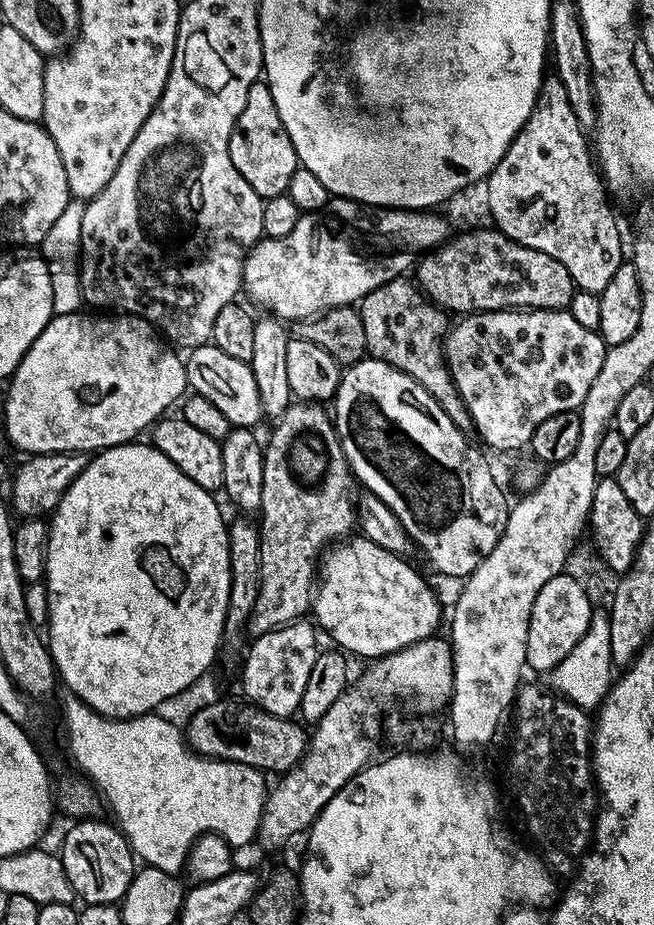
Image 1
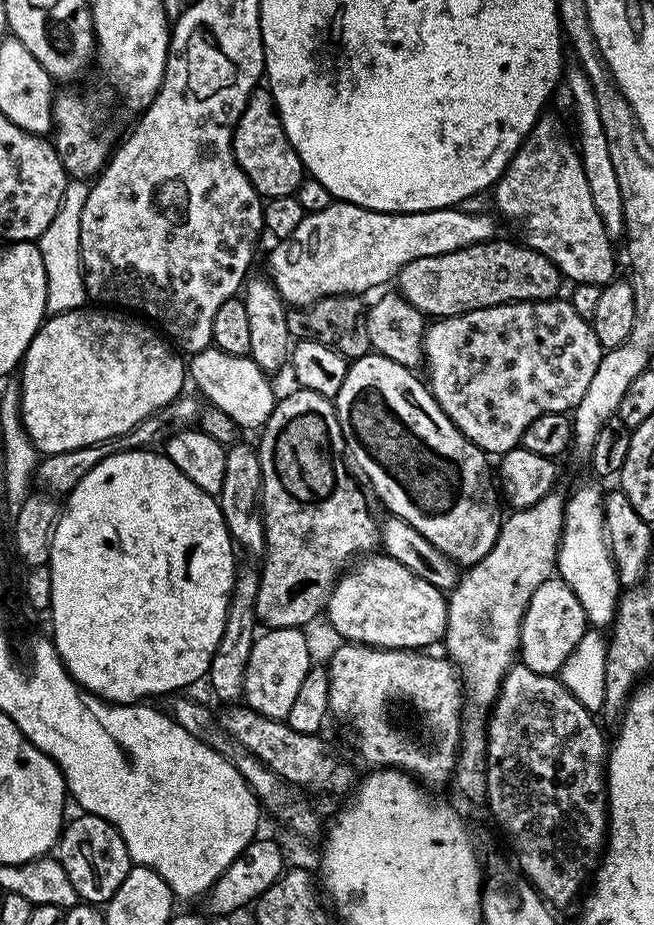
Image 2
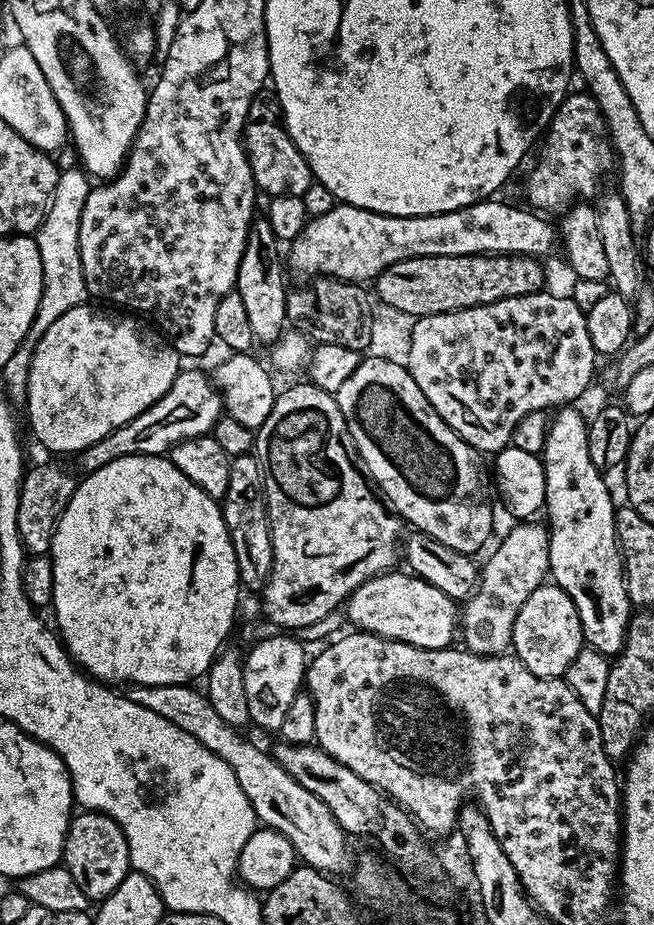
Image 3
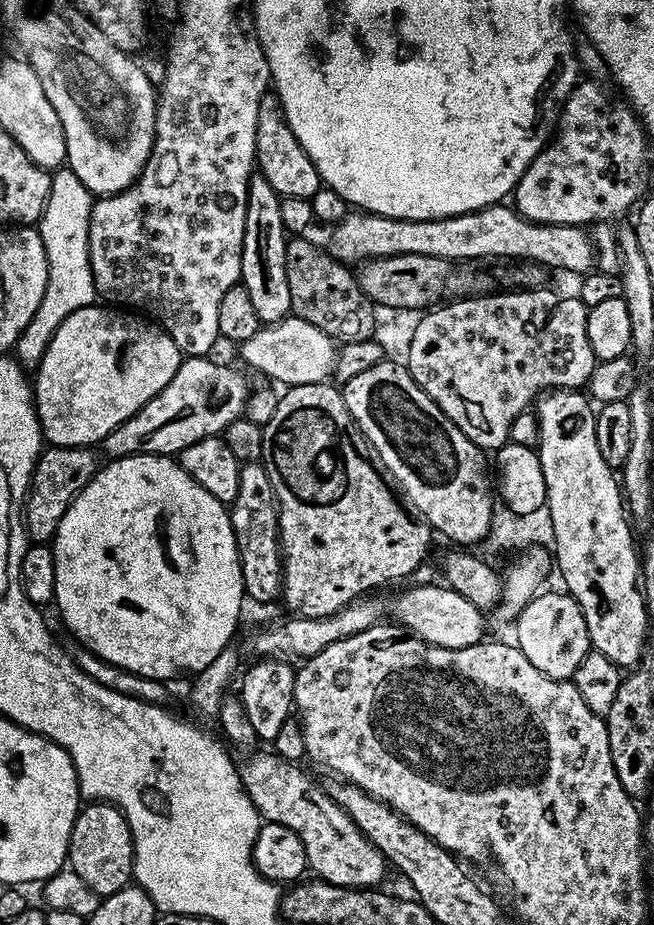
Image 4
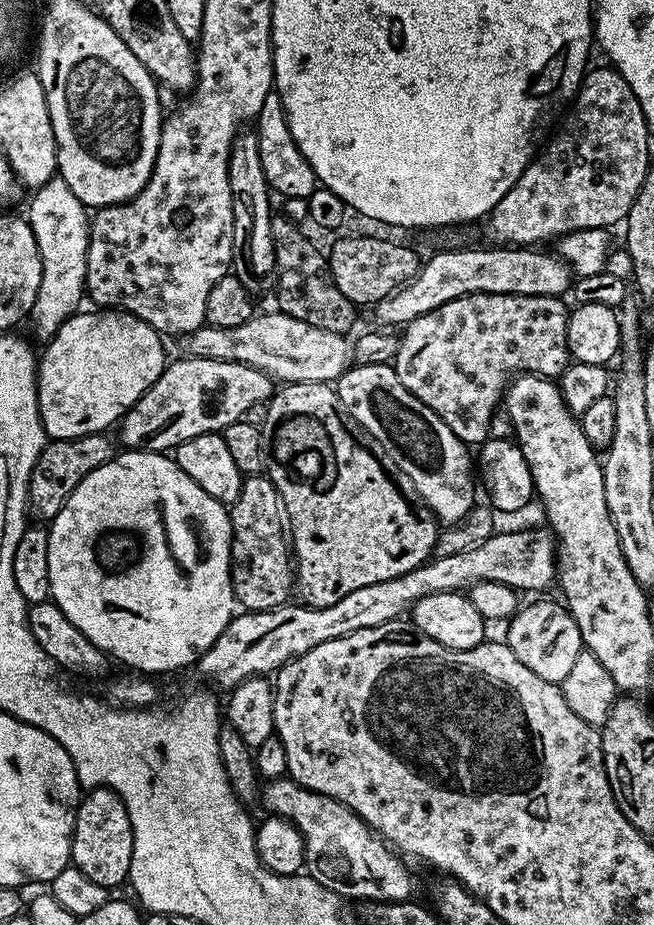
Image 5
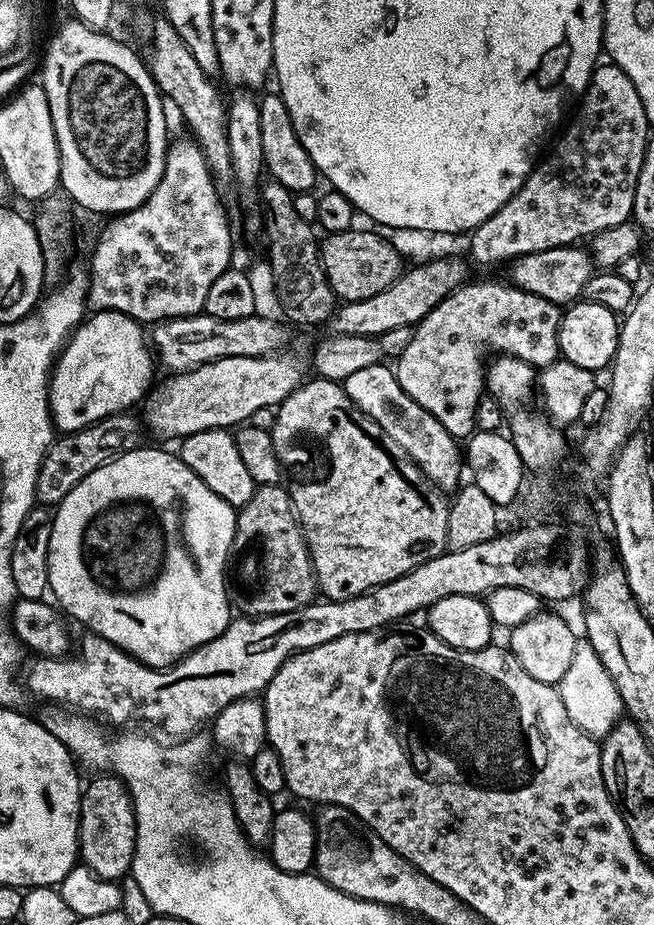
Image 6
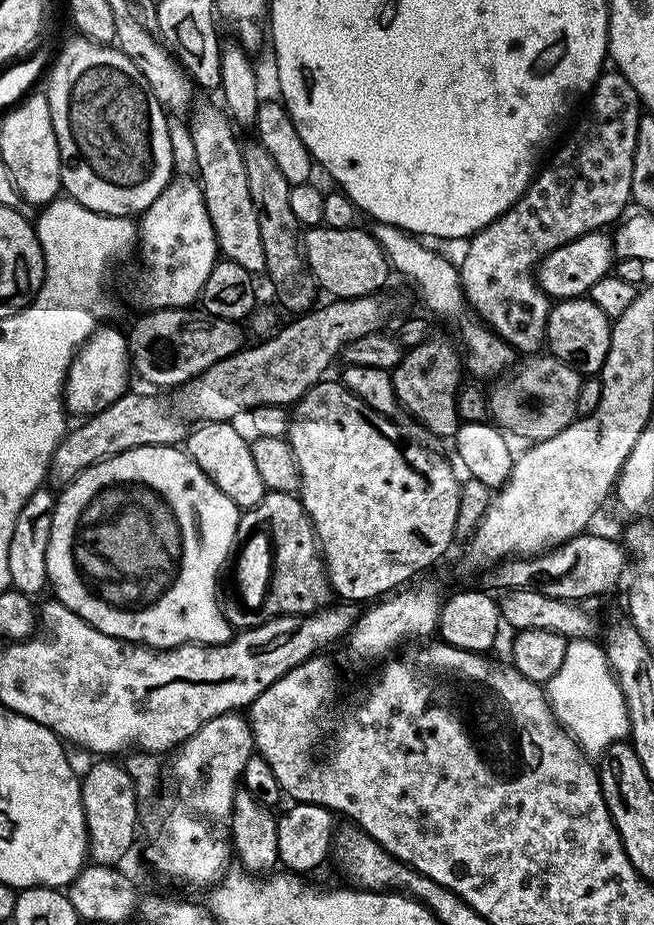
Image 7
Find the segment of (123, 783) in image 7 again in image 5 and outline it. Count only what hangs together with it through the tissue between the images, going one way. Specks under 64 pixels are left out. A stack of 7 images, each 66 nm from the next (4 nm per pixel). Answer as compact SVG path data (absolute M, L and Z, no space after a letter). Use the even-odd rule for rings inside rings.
M93 788L76 807L76 821L72 832L71 867L82 870L90 882L115 890L127 881L130 858L134 854L134 834L130 826L130 814L122 798L109 788Z

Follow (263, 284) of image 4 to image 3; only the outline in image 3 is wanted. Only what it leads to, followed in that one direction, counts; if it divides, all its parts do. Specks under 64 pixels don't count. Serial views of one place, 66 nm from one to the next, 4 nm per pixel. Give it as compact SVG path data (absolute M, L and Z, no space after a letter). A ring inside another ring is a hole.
M267 218L253 219L252 228L248 232L248 241L242 254L242 262L238 266L238 278L235 291L246 306L246 314L250 321L250 330L254 330L254 341L271 345L285 331L288 315L286 302L289 289L284 288L284 268L279 264L280 248L274 230L270 230Z

